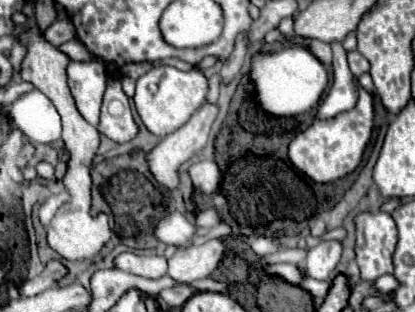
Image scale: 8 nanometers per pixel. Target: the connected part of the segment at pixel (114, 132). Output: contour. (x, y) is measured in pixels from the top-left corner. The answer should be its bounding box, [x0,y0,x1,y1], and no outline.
[98,78,138,142]

